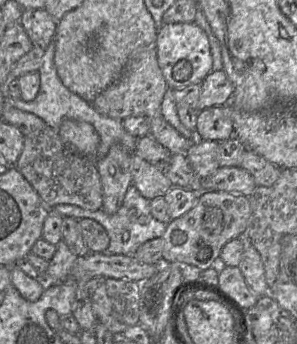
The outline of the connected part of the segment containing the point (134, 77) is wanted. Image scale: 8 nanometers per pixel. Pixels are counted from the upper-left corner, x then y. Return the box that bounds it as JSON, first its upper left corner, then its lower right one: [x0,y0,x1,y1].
[91,44,193,154]

